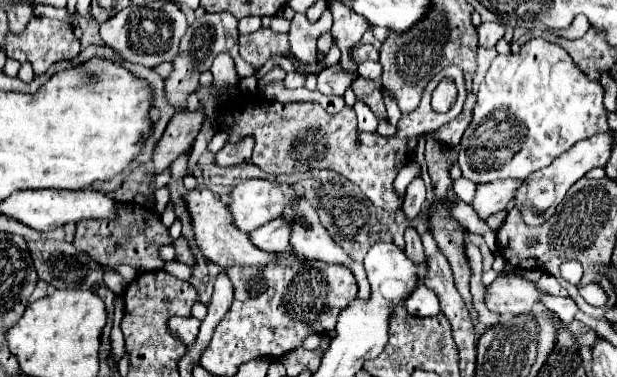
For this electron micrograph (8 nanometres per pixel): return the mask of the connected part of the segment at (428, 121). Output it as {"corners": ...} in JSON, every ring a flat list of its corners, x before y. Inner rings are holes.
{"corners":[[448,66,444,68,438,76,430,80,430,84,424,90,420,106,412,112,400,118,398,122,398,136,386,138,380,134,370,134,370,132,360,132,356,126,356,112,352,108,344,108,338,114,328,114,320,104,316,102,276,102,276,100,258,100,258,98,246,98,240,96,236,100,230,100,224,108,228,114,224,122,220,122,218,130,224,130,228,134,228,142,236,144,238,140,252,136,256,140,254,152,252,152,252,164,262,168,264,172,272,176,280,174,296,174,296,172,306,172,310,168,328,168,356,184,362,194,378,208,384,210,400,210,402,200,396,196,392,190,392,182,402,166,408,164,408,150,406,150,406,140,408,136,422,136,430,130,436,130,444,126,446,122,454,120,462,104,466,100,466,88,464,88,464,78,462,70,458,66],[450,78,454,80,458,88,458,98,454,106,446,114,438,114,430,106,430,98,434,88,444,80]]}

